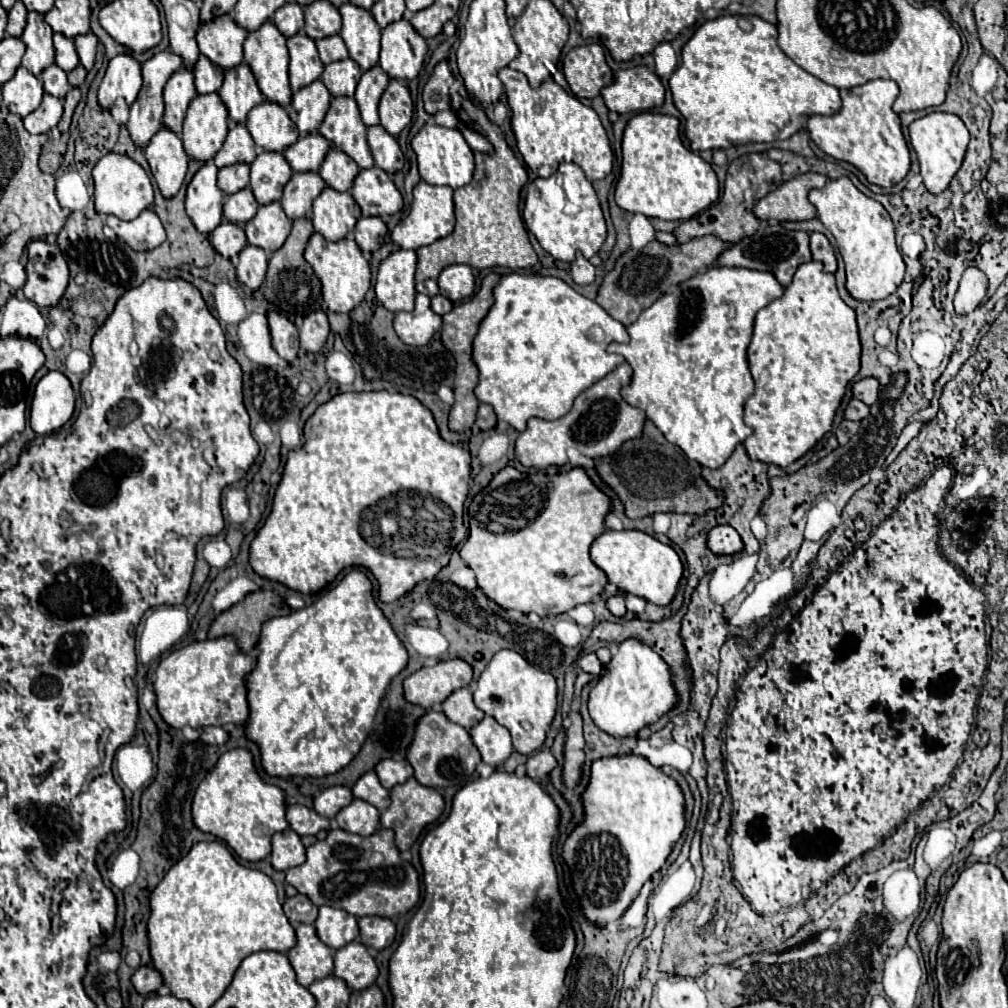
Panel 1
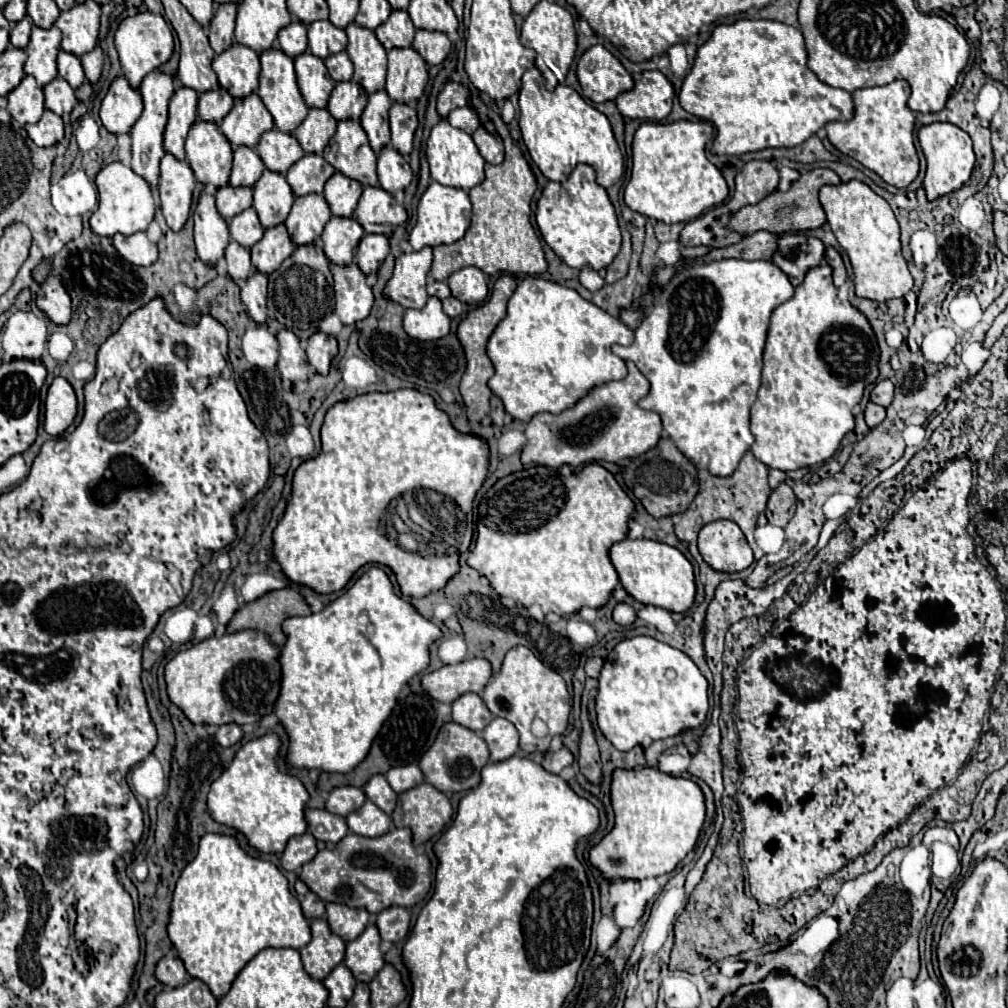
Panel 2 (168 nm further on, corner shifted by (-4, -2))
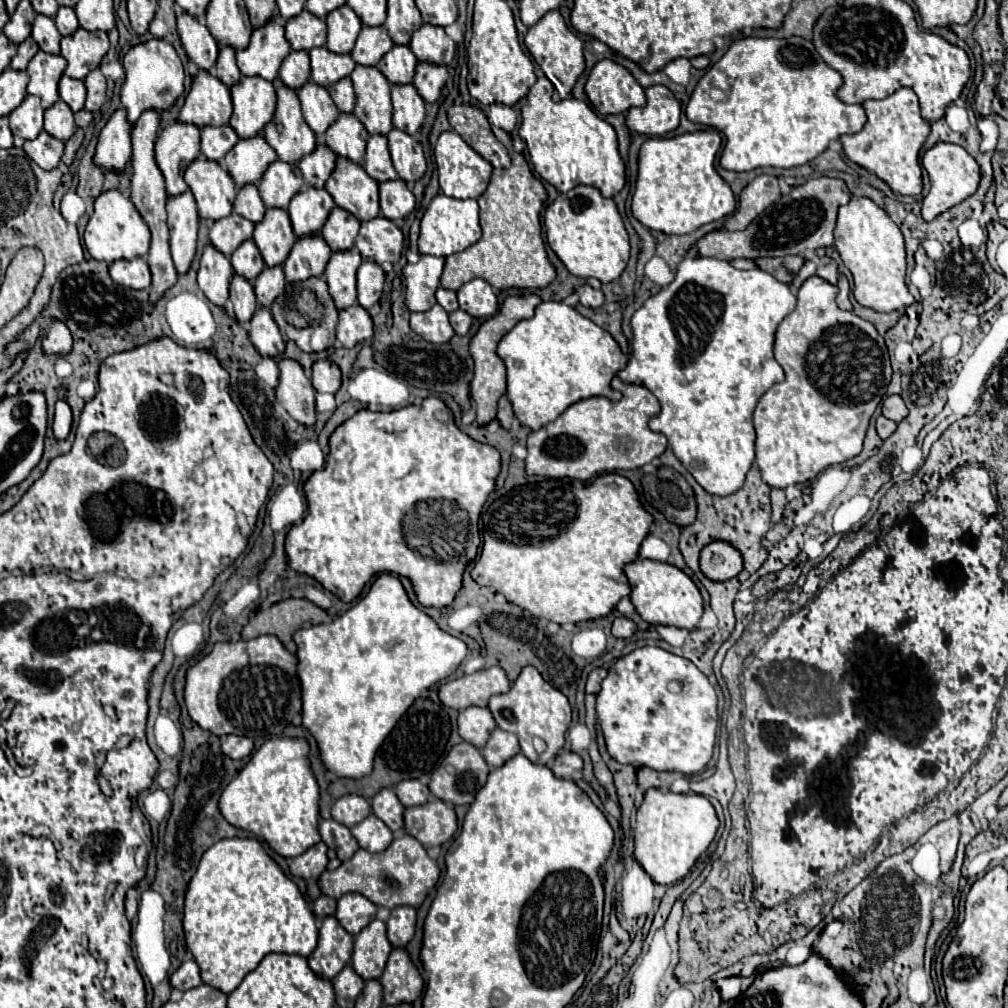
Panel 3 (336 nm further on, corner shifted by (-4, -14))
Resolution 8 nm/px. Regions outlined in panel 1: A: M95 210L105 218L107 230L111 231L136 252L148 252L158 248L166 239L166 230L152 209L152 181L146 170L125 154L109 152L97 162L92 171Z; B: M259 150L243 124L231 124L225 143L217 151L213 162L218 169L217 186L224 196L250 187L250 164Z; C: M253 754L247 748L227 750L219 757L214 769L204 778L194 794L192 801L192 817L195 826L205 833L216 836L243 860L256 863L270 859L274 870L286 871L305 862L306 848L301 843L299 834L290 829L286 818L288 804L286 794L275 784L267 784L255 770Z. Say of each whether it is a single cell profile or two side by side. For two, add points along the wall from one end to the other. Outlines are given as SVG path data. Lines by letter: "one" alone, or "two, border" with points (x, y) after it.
A: two, border (151, 207), (147, 207), (130, 220), (123, 220), (112, 214), (105, 218)
B: two, border (249, 165), (247, 163), (234, 163), (218, 169)
C: two, border (289, 829), (278, 831), (271, 838), (269, 857)

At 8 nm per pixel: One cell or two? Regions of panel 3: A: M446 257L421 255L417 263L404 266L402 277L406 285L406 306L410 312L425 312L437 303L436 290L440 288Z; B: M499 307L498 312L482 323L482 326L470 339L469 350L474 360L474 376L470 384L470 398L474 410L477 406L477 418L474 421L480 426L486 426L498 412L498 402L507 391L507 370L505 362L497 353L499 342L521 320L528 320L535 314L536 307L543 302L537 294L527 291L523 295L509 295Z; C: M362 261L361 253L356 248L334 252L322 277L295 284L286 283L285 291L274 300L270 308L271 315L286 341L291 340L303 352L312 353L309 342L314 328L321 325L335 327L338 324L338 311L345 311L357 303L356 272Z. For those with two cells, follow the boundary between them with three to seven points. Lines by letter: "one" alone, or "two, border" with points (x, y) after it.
A: one
B: one
C: two, border (322, 276), (333, 305), (338, 310)

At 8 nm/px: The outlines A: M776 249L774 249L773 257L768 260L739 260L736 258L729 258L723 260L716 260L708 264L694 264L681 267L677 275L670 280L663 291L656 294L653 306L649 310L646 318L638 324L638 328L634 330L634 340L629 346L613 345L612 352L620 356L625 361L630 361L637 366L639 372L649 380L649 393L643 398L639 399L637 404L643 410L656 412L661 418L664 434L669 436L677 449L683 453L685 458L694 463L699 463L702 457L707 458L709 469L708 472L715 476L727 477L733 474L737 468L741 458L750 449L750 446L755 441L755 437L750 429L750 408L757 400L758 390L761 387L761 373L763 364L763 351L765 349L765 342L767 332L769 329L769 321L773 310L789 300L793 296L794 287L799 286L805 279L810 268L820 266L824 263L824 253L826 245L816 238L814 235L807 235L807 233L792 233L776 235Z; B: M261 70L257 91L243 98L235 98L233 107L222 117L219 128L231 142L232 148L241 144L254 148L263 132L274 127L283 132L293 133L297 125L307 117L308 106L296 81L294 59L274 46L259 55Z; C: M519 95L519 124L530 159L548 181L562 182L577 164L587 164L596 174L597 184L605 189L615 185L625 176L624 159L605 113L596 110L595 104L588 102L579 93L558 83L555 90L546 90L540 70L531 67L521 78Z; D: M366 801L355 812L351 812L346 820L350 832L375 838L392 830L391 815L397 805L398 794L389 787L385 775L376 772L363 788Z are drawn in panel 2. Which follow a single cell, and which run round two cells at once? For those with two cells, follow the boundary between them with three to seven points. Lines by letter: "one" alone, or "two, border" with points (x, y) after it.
A: two, border (770, 260), (783, 272), (794, 286)
B: two, border (257, 91), (256, 93), (272, 117), (275, 126)
C: one
D: two, border (366, 799), (370, 799), (389, 815)

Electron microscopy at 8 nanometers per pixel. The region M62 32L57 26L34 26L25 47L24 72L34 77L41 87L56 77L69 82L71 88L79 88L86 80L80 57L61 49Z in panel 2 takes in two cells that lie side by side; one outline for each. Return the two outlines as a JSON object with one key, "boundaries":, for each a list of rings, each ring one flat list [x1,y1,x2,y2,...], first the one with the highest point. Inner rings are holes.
{"boundaries":[[[34,26,25,47,24,72,34,77,41,87,58,77,57,57,61,49,62,32,57,26]],[[60,49,57,57,57,71,58,77,67,80,74,89,79,88,86,80,80,57,75,56,72,52]]]}

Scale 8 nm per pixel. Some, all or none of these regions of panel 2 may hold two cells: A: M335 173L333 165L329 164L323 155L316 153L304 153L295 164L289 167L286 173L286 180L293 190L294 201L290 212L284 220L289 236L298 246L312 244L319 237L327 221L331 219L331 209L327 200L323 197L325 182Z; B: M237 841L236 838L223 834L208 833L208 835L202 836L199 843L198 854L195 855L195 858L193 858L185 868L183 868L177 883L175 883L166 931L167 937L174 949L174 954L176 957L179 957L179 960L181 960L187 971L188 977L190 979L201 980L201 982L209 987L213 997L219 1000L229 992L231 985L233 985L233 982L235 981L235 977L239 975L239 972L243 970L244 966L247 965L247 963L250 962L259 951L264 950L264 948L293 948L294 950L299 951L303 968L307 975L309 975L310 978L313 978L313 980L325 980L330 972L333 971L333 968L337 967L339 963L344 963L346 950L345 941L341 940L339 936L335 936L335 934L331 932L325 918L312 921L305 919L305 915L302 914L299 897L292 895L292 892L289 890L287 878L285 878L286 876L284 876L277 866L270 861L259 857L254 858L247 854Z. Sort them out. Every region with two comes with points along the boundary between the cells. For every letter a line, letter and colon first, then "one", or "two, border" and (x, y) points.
A: two, border (321, 193), (309, 192), (294, 196)
B: two, border (310, 921), (310, 939), (298, 950)

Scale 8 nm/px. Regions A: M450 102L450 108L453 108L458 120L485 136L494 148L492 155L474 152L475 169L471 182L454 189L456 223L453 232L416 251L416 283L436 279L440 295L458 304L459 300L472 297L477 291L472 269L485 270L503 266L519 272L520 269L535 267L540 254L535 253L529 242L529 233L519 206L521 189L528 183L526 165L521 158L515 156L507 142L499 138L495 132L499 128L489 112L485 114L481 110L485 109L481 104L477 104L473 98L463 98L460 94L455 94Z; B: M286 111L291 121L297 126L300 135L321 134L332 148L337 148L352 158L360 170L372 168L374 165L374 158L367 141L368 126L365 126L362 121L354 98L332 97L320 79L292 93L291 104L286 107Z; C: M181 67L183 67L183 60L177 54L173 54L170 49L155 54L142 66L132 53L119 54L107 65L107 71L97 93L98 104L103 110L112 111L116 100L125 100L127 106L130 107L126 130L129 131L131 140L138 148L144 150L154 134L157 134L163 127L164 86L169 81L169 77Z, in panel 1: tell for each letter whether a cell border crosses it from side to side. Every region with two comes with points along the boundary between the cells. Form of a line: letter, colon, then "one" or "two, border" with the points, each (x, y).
A: two, border (471, 269), (464, 263), (453, 263), (447, 265), (435, 278)
B: two, border (332, 97), (329, 100), (328, 109), (322, 122), (317, 128), (318, 133)
C: two, border (141, 66), (141, 87), (130, 107)

